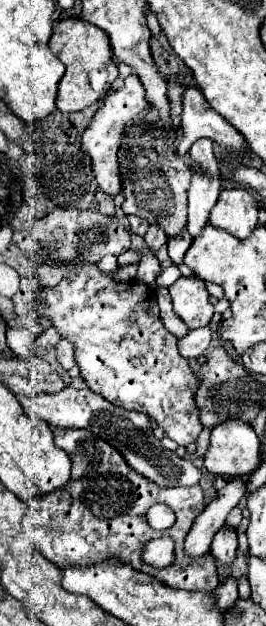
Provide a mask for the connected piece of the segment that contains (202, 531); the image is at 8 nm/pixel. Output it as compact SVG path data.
M248 476L230 480L226 488L218 490L218 498L212 500L204 508L204 512L194 520L190 532L184 540L184 550L188 552L188 556L200 558L200 556L210 554L212 536L216 536L216 532L226 524L226 516L244 496L246 482L248 482Z

